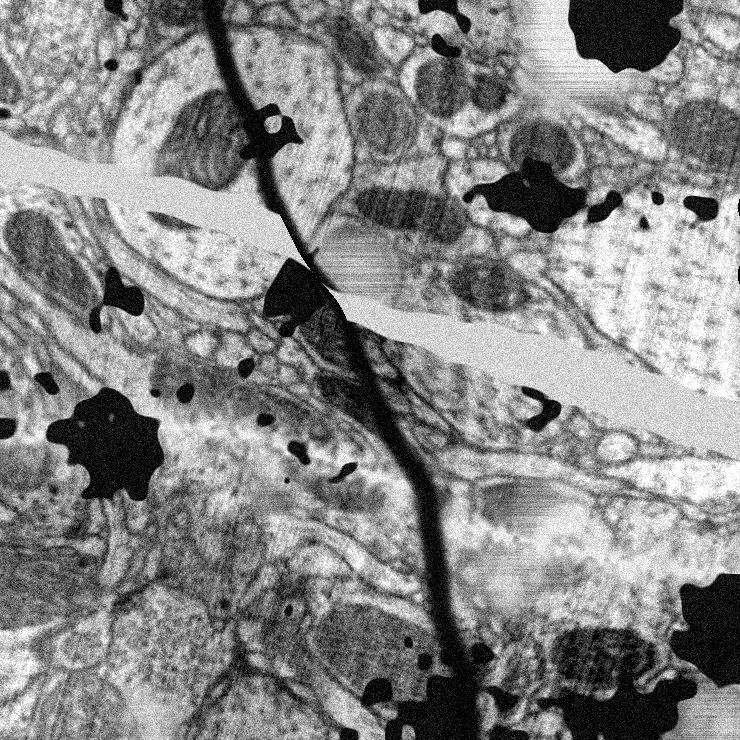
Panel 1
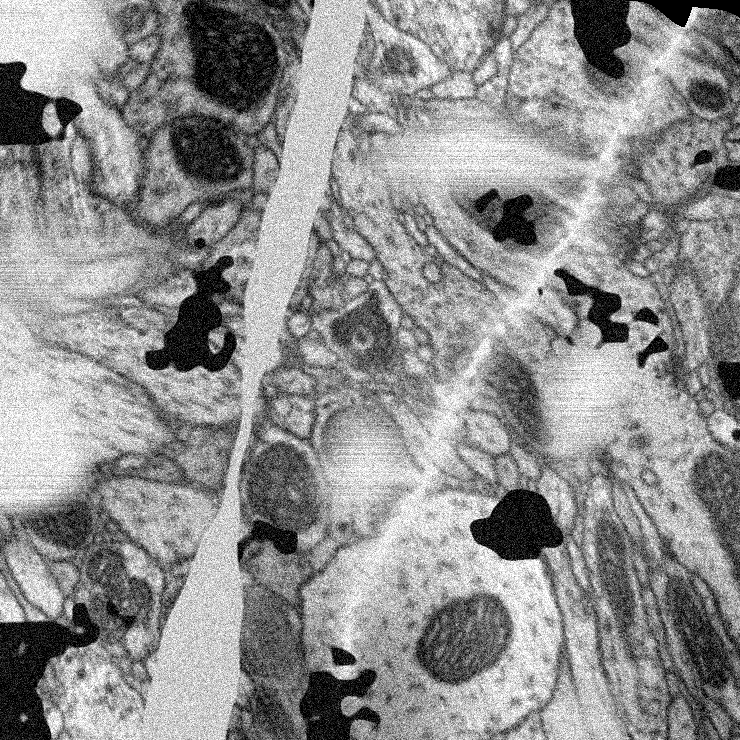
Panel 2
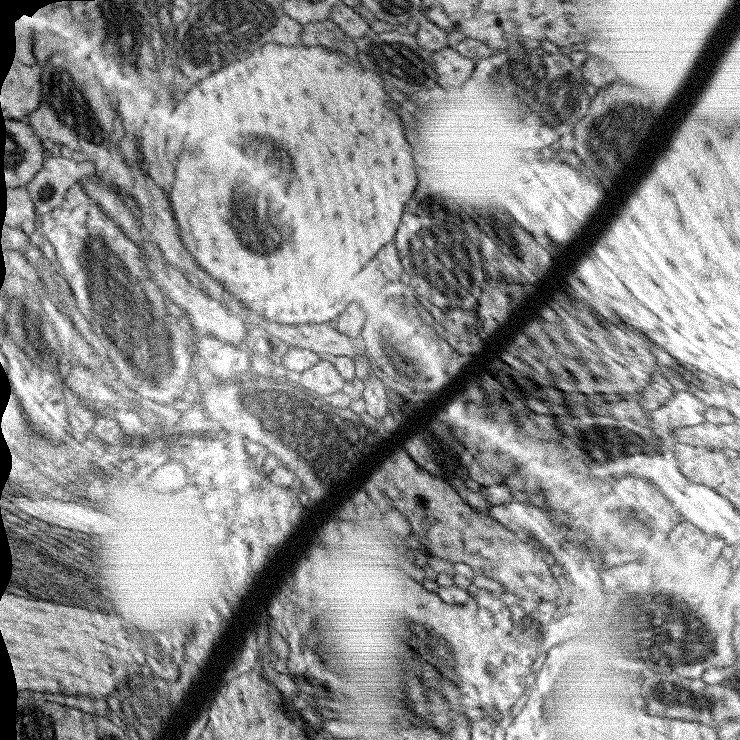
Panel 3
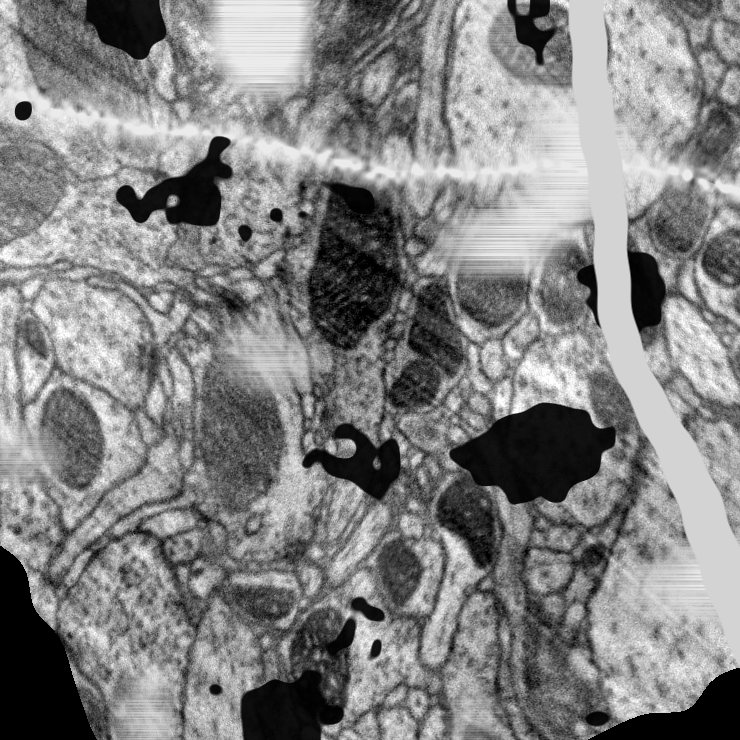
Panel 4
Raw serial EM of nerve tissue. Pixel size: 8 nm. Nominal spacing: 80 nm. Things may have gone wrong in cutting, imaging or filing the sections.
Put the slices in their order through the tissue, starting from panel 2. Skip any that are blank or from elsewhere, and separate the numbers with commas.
2, 3, 4, 1

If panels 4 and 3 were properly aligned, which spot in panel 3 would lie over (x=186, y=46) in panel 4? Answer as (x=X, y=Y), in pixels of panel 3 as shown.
(x=64, y=490)

